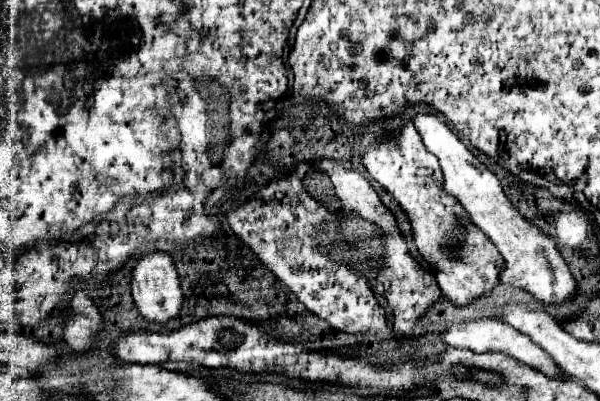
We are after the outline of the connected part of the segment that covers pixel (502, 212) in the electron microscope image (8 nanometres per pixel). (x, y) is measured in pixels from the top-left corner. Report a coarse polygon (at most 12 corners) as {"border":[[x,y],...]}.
{"border":[[415,112],[443,192],[497,246],[501,280],[539,302],[575,294],[555,240],[435,114]]}

